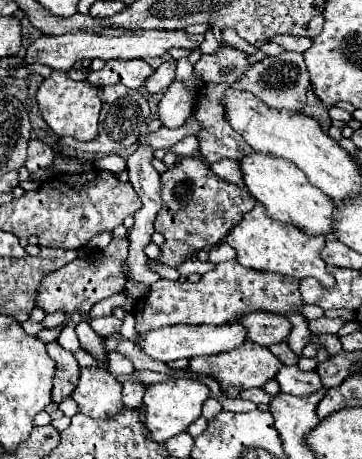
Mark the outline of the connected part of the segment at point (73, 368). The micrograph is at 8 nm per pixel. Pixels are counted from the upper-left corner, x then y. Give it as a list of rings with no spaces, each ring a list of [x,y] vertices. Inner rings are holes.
[[[58,342],[46,344],[46,352],[56,362],[56,374],[54,374],[54,388],[52,388],[52,402],[60,404],[64,398],[72,396],[72,392],[78,386],[80,380],[80,366],[72,352],[64,350]]]

